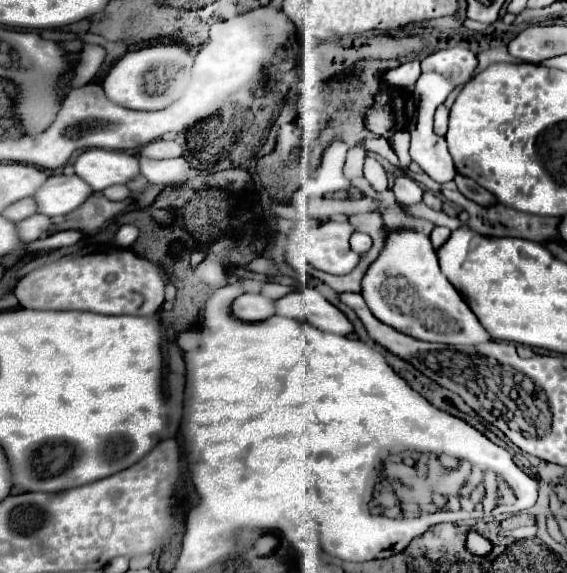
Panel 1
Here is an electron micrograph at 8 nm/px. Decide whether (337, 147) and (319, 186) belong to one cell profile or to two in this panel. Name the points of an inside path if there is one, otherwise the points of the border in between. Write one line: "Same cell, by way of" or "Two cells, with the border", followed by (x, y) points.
Same cell, by way of (330, 167)

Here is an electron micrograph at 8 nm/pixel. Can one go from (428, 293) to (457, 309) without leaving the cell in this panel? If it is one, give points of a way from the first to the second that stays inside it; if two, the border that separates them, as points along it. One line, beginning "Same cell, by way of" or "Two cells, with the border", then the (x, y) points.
Same cell, by way of (443, 306)

